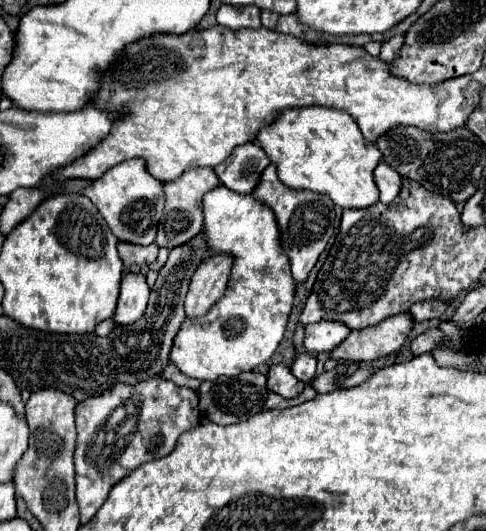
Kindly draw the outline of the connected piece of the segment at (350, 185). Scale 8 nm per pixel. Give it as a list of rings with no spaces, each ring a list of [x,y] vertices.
[[[324,106],[282,110],[268,126],[258,132],[258,142],[268,158],[278,166],[278,176],[288,188],[324,192],[334,200],[336,206],[342,208],[368,208],[378,202],[378,188],[372,174],[382,158],[380,150],[376,148],[376,144],[368,144],[368,140],[360,136],[360,128],[356,128],[356,122],[346,112]]]

